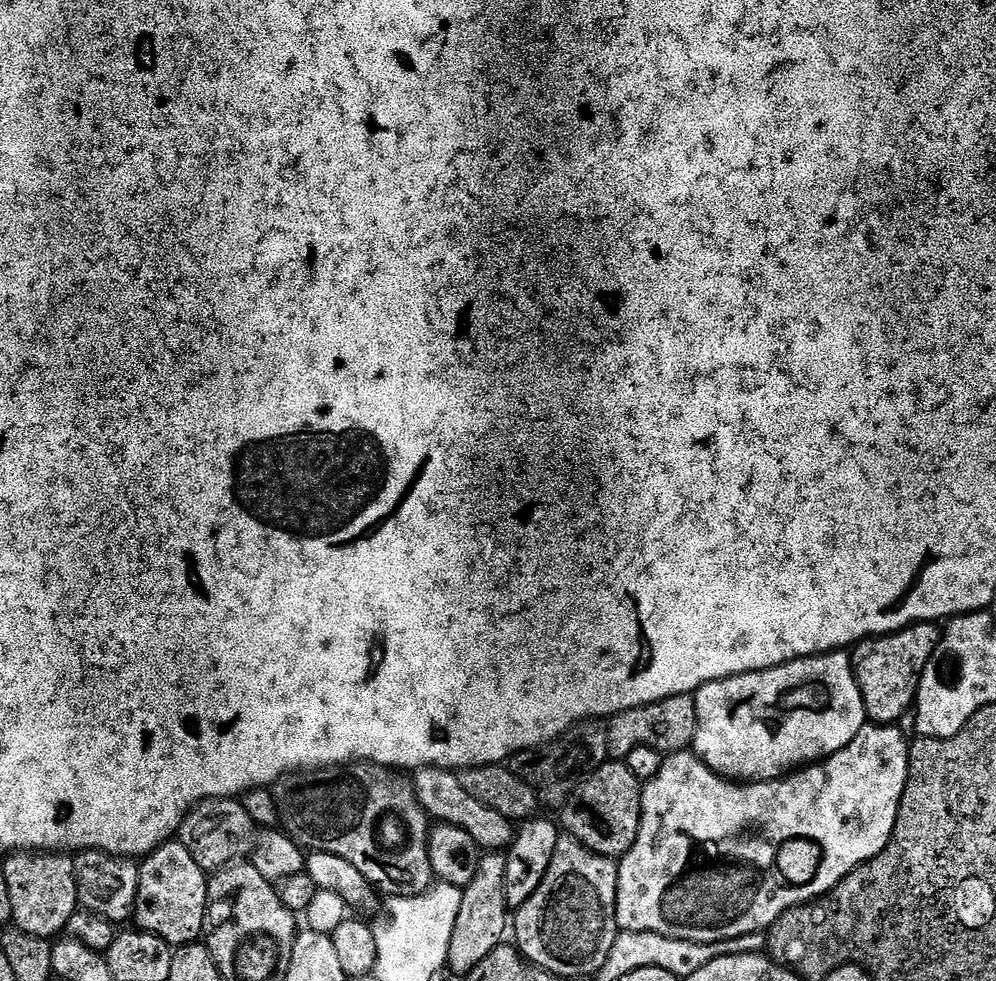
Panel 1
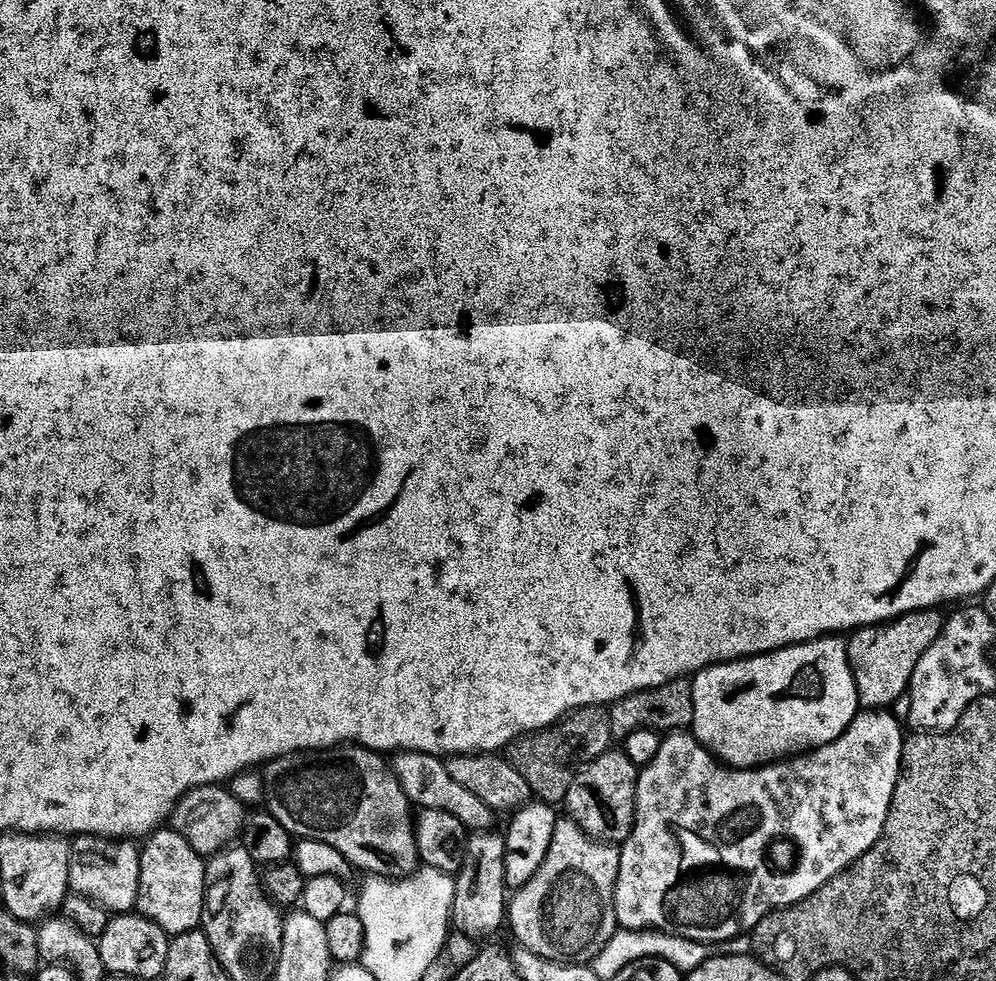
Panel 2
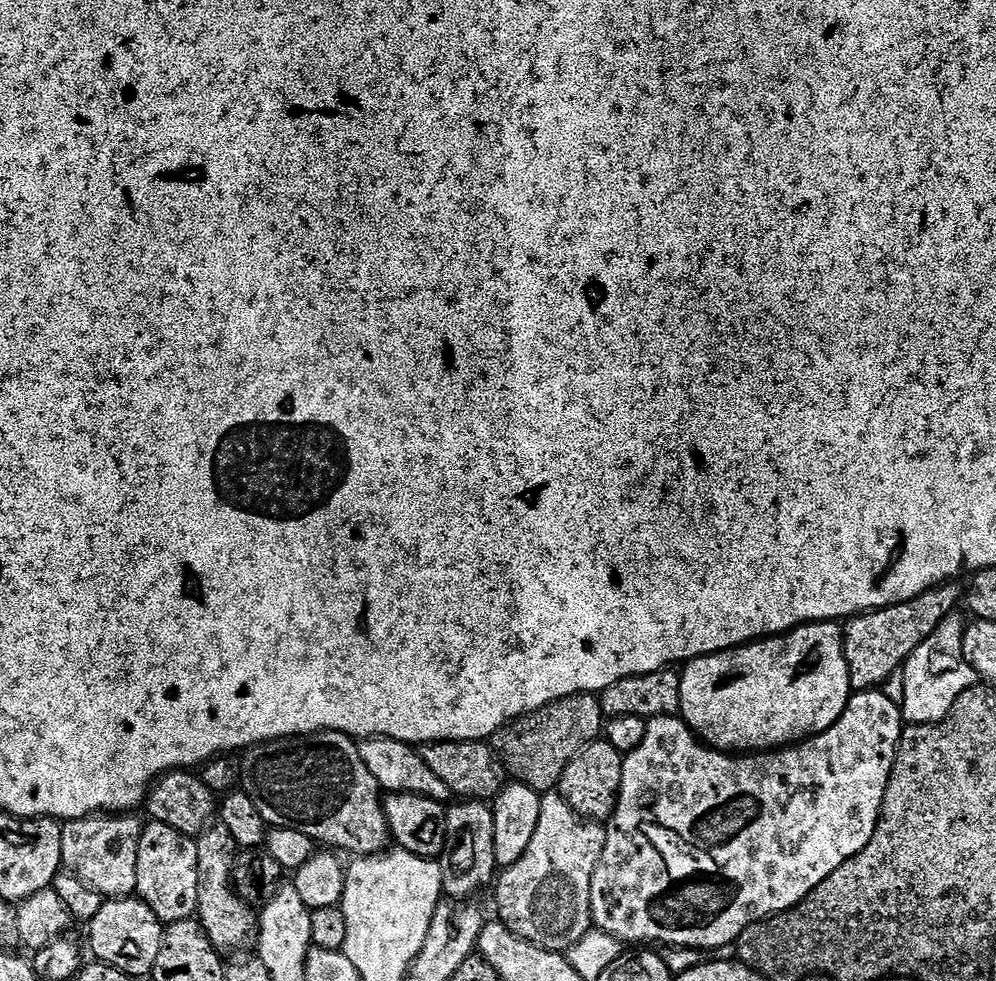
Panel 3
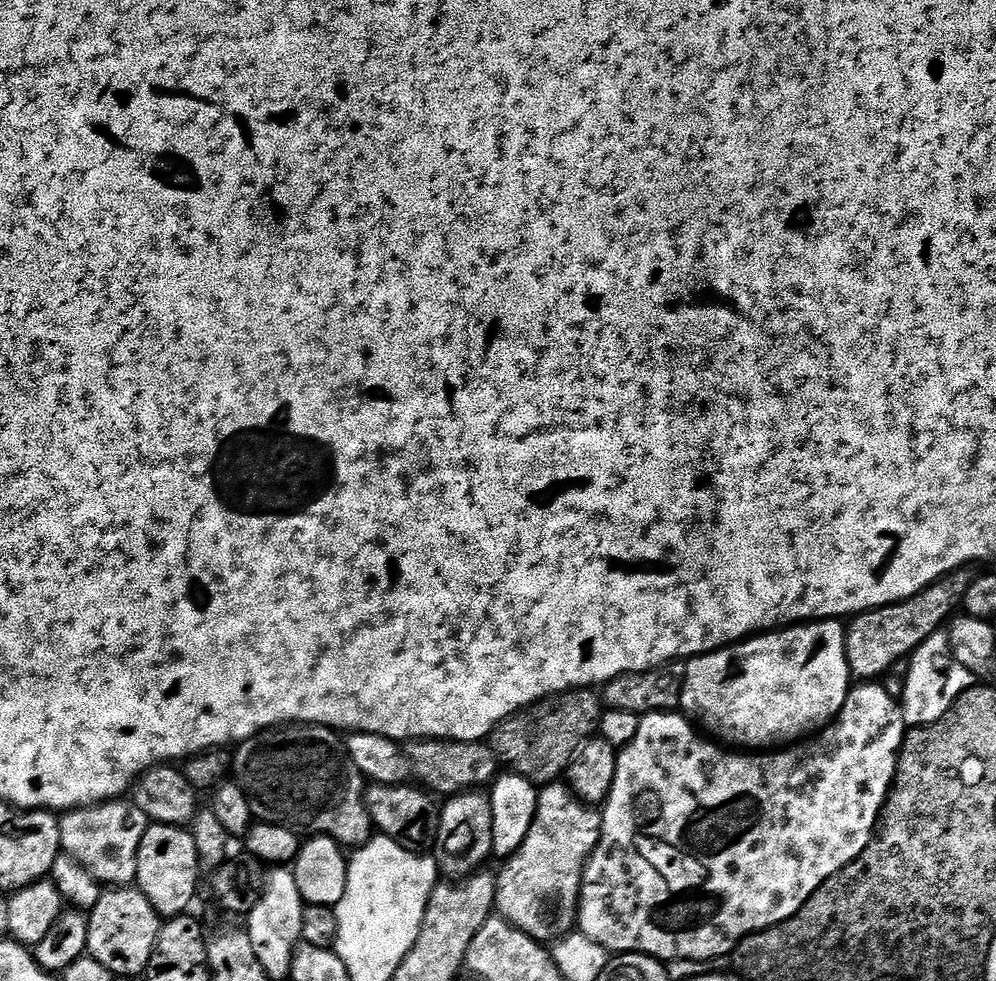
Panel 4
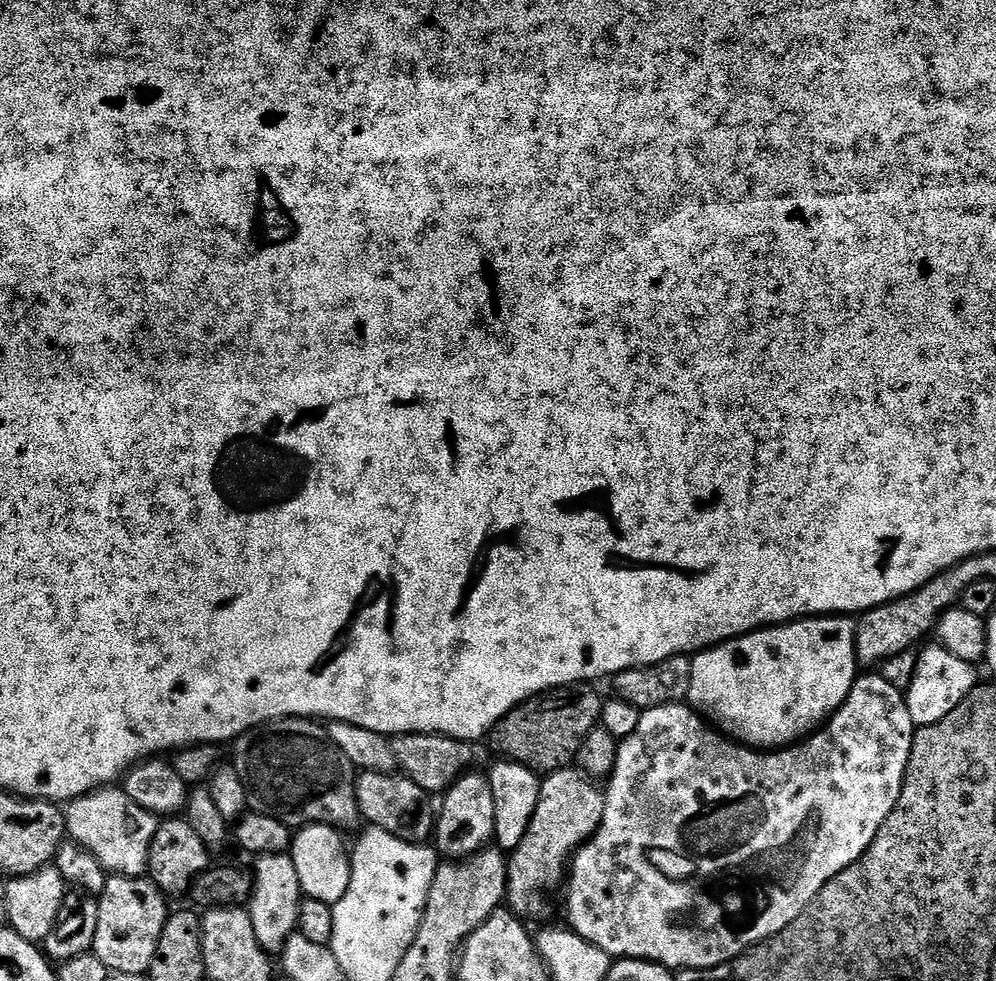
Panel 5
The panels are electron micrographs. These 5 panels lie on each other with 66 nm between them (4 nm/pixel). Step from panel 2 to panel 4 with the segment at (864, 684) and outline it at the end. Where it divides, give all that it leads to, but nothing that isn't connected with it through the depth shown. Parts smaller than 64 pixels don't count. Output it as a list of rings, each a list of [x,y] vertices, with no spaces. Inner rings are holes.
[[[975,567],[960,568],[936,580],[929,588],[908,600],[887,604],[885,608],[872,608],[851,617],[846,628],[846,650],[853,677],[860,682],[876,682],[881,679],[883,672],[890,671],[899,660],[907,661],[916,648],[926,642],[926,638],[941,631],[951,621],[954,613],[963,605],[966,590],[970,590],[977,575]]]

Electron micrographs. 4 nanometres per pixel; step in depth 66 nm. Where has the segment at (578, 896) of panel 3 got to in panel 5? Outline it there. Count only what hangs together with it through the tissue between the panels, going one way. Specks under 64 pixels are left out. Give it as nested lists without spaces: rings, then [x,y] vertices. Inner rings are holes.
[[[575,767],[559,768],[557,772],[549,772],[540,781],[540,793],[538,804],[534,806],[534,816],[530,818],[530,824],[526,826],[526,836],[522,842],[508,856],[508,894],[506,904],[511,911],[521,918],[529,921],[540,920],[547,910],[548,904],[544,901],[544,895],[548,888],[563,881],[566,869],[577,848],[584,841],[589,840],[596,829],[599,828],[604,813],[604,792],[596,789],[591,779]]]

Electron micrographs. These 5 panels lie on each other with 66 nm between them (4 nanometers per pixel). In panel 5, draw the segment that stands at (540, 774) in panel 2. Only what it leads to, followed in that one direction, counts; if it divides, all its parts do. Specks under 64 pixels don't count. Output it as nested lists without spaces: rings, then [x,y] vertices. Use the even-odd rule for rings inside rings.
[[[585,682],[531,696],[492,727],[486,737],[491,751],[497,757],[518,762],[537,774],[569,767],[582,746],[582,738],[586,738],[586,734],[600,724],[602,696],[592,688],[595,687]]]

